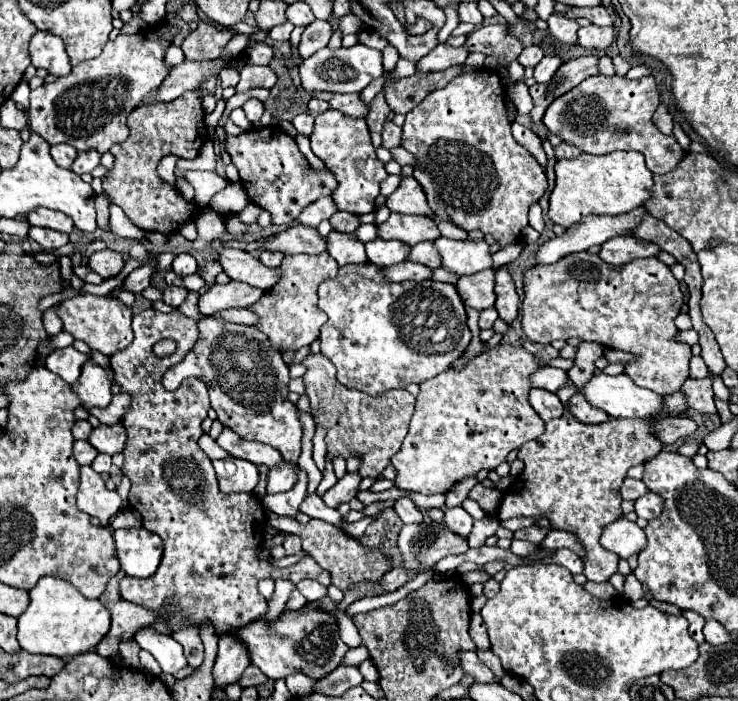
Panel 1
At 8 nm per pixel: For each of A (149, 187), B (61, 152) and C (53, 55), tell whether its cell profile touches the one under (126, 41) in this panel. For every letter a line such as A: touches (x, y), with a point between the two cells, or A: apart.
A: touches (128, 127)
B: touches (66, 144)
C: touches (67, 74)

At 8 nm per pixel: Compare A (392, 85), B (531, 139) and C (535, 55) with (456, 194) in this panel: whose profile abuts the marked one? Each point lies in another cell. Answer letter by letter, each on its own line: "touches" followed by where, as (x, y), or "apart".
A: touches (431, 92)
B: touches (524, 147)
C: apart

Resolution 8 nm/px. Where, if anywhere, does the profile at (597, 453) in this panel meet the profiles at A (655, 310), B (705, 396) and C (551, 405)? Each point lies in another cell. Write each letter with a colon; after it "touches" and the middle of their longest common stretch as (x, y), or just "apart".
A: touches (672, 393)
B: touches (686, 396)
C: touches (556, 418)

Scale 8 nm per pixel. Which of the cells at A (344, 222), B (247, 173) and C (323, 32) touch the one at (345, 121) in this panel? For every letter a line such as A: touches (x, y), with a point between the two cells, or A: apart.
A: touches (348, 212)
B: touches (335, 177)
C: apart

